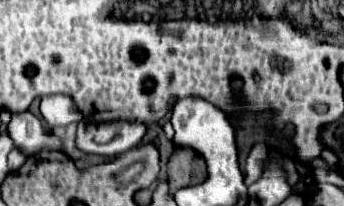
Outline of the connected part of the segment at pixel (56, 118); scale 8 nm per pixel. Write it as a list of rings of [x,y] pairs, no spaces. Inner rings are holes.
[[[61,94],[41,98],[41,114],[51,130],[57,126],[67,126],[67,124],[83,118],[81,112],[77,110],[77,106],[73,104],[73,100],[69,96],[61,96]]]

